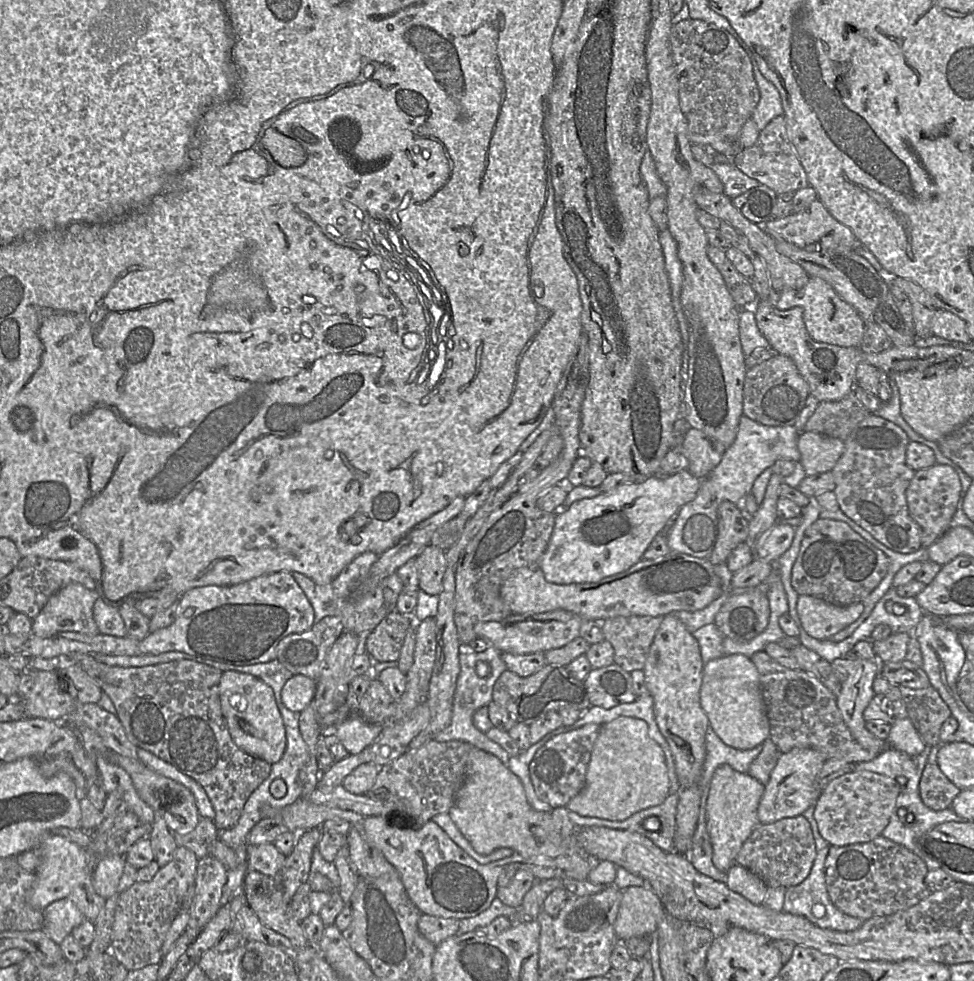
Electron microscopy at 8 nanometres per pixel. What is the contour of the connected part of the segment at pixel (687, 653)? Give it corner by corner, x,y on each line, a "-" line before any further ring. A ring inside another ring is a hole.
673,614
663,616
643,672
645,684
654,699
656,723
670,747
681,789
698,784
706,757
705,736
711,727
700,701
704,664
693,633

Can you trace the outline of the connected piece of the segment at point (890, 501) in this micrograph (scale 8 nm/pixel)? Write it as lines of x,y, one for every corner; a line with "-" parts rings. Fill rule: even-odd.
870,414
850,433
844,442
844,451
832,469
835,478
834,493
839,509
887,548
899,553
914,553
922,547
922,528
909,514
906,490
915,471
906,464
910,439
898,425
875,414

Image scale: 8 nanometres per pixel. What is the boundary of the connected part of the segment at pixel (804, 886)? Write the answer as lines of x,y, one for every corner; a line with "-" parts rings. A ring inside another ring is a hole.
830,845
817,851
812,869
804,881
787,888
781,911
803,916
820,928
842,932
854,931
862,925
863,920
841,912
832,903
826,888
824,864
829,852
829,848

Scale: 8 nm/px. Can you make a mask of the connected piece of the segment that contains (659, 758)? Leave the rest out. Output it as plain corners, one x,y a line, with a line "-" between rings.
620,716
600,725
587,767
585,785
566,808
585,817
622,821
632,814
663,803
669,795
670,780
665,756
660,745
649,736
648,724
641,719

